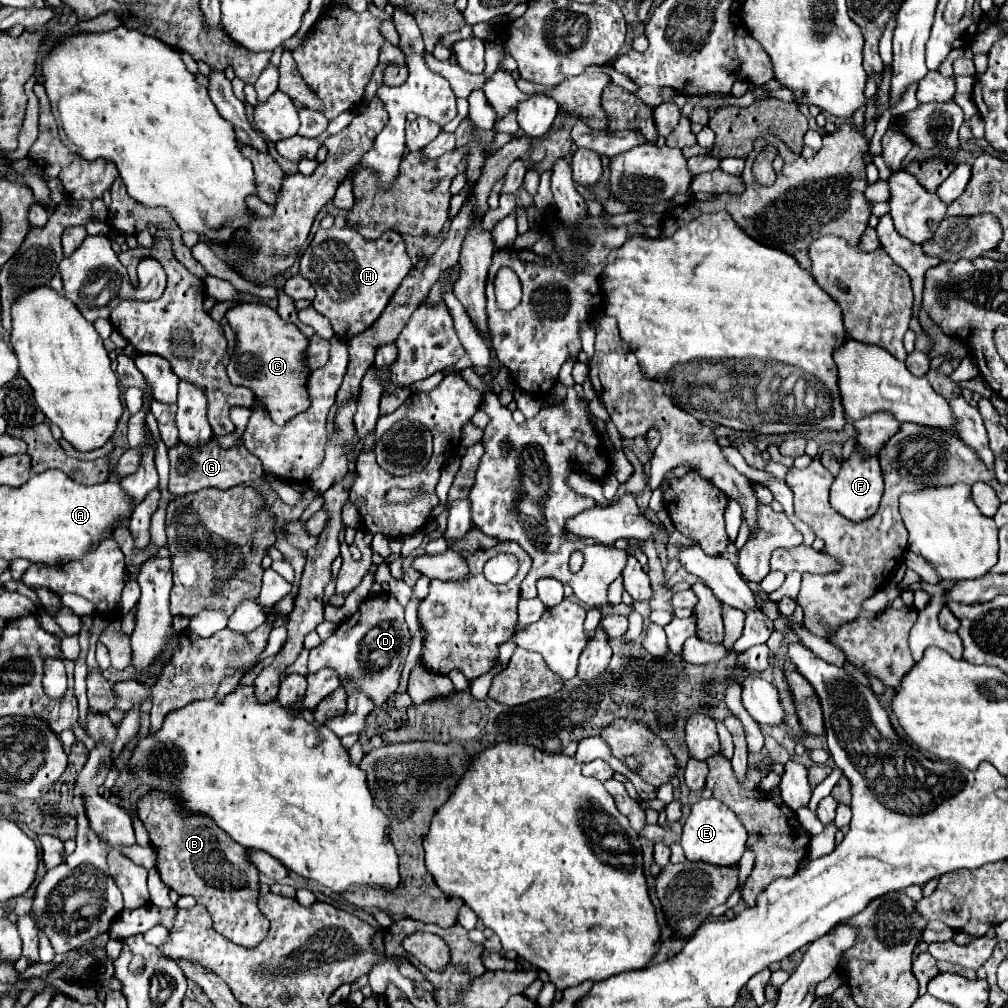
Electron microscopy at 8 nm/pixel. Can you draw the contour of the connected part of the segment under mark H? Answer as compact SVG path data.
M333 226L331 230L319 228L315 238L311 240L311 244L307 246L307 250L301 256L301 274L307 280L311 280L313 288L317 290L313 308L319 314L323 314L325 318L329 318L329 322L339 338L351 338L351 336L357 336L359 332L363 332L365 328L369 328L379 318L379 314L385 310L391 296L399 288L401 280L409 274L411 266L413 264L405 252L405 242L403 242L401 234L395 230L383 232L383 236L379 240L365 240L359 232L353 232L353 228L349 228L349 226L343 226L343 228Z

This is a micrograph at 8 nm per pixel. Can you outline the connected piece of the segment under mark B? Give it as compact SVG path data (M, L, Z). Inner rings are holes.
M159 790L143 794L137 802L139 818L143 820L151 838L151 846L157 852L157 872L161 880L179 896L193 896L199 904L203 904L213 916L213 926L219 934L223 934L225 938L229 938L239 946L247 946L247 948L257 946L267 936L269 920L265 920L265 916L257 908L259 870L249 862L249 850L233 842L233 838L227 832L223 832L207 814L183 816L183 810L177 804L179 802L175 794L159 792Z

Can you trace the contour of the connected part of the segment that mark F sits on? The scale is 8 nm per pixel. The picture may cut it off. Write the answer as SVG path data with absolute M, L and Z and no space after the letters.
M853 452L851 458L841 464L841 472L831 486L831 506L841 516L853 522L861 522L871 518L873 512L879 510L881 496L883 496L883 474L881 474L879 460L869 460L869 464L865 464L865 460L861 460L861 456Z

